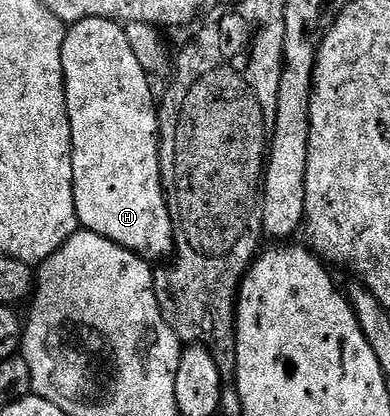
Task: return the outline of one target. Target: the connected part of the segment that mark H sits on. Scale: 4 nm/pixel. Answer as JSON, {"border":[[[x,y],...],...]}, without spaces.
{"border":[[[86,19],[80,23],[70,24],[66,28],[67,36],[61,49],[61,65],[63,66],[63,84],[65,85],[65,97],[67,98],[67,112],[71,122],[71,168],[73,169],[73,193],[75,194],[75,208],[79,218],[79,226],[82,230],[92,231],[117,245],[124,247],[126,251],[132,251],[134,255],[148,261],[166,260],[175,254],[175,234],[173,233],[173,221],[169,217],[167,198],[163,195],[163,182],[161,181],[161,161],[159,160],[159,113],[157,110],[157,95],[151,92],[149,73],[137,61],[137,53],[129,45],[129,37],[124,24],[115,23],[112,19]]]}

